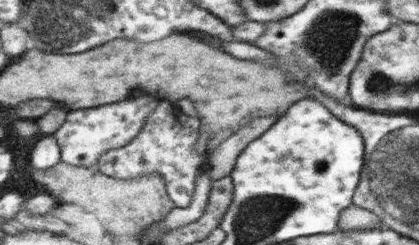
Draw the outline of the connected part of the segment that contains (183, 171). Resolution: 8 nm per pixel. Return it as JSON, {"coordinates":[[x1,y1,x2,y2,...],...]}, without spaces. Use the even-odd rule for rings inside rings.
{"coordinates":[[159,99,156,108,146,117,141,131,123,147,105,152,96,163,97,170,109,177,125,179,133,179,143,174,161,174,166,181,169,197,175,202,176,207,187,207,194,194,196,179,205,173,203,165,205,165,207,158,196,151,200,129,201,121,197,117,189,117,189,115,181,113,172,100]]}

